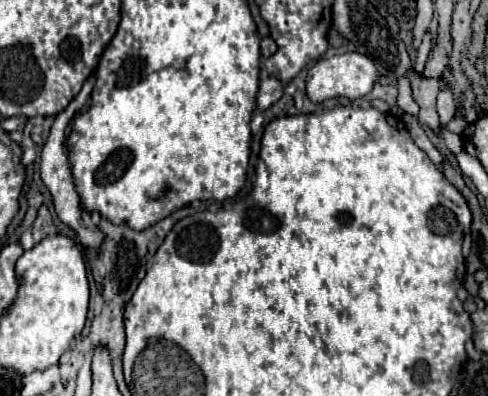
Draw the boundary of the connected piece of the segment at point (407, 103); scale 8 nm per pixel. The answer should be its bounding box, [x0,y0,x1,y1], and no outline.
[398,77,418,115]

